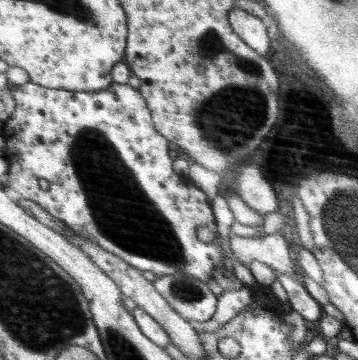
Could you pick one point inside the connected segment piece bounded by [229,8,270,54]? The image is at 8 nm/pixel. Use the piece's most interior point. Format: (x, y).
(249, 28)

